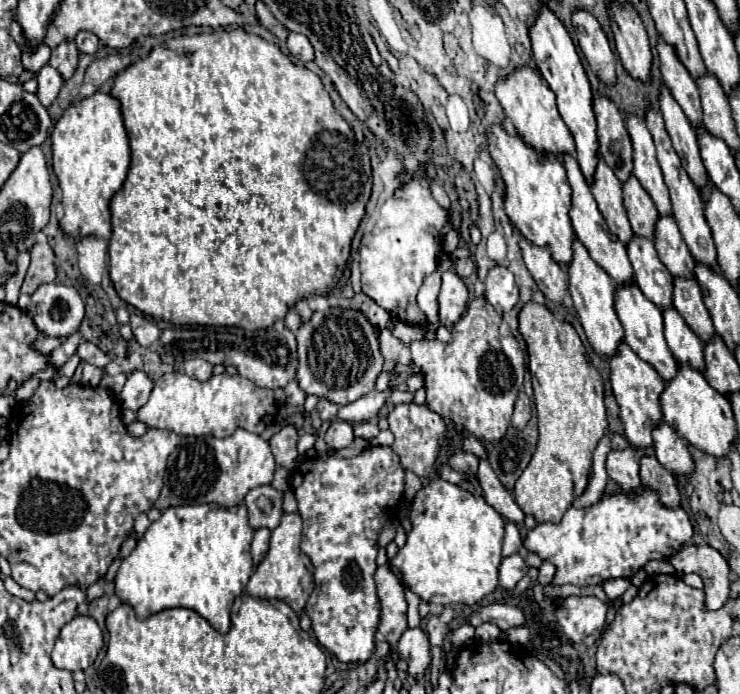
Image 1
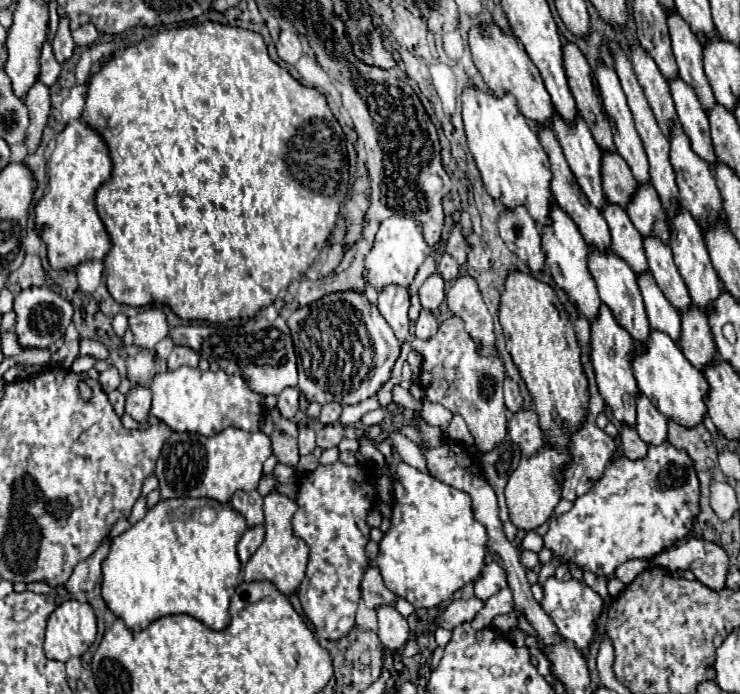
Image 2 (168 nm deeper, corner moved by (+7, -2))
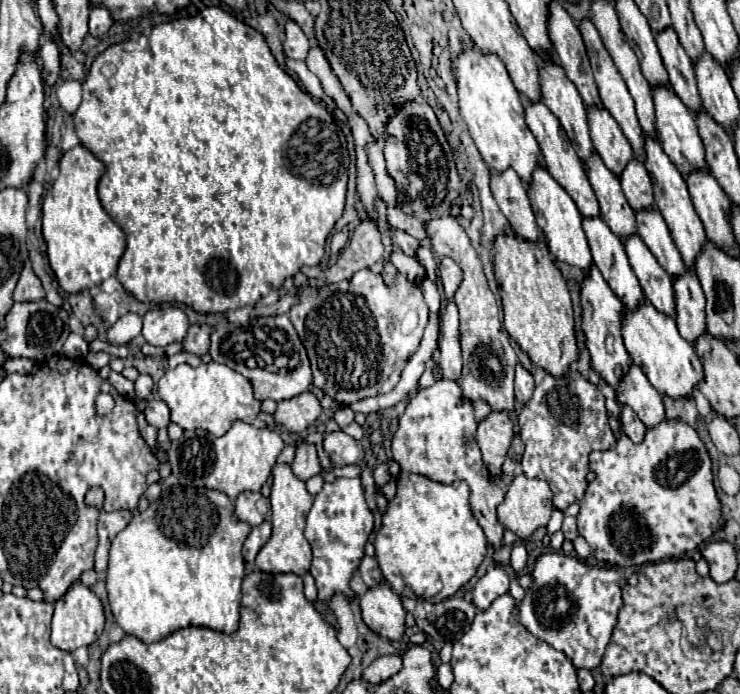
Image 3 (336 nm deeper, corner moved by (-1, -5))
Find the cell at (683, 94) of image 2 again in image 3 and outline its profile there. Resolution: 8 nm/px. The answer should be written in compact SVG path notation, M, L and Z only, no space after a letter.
M668 26L656 32L656 44L662 56L664 68L668 72L668 82L672 84L672 88L676 88L676 94L680 96L680 100L684 100L684 104L688 104L688 108L696 112L702 100L700 100L700 94L696 92L696 80L692 80L692 60L682 48L674 28Z

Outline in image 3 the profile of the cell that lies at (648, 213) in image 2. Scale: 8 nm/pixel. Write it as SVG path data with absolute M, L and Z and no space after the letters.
M632 158L618 178L622 184L624 196L634 210L652 208L652 204L654 204L652 180L650 180L650 176L648 176L648 172L640 160Z

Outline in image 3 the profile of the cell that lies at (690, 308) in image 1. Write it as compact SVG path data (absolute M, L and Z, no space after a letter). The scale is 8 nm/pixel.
M656 208L636 212L636 230L640 238L646 242L646 246L650 248L650 252L658 258L660 266L670 276L676 276L676 272L684 272L682 256L670 236L664 218Z

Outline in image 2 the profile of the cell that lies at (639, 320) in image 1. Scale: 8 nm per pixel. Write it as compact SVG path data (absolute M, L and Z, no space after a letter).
M590 247L588 267L590 267L590 273L592 273L594 281L596 281L598 295L602 299L602 303L610 307L610 311L612 311L614 319L618 321L618 325L624 327L630 333L630 337L634 339L634 343L640 349L646 349L648 337L650 337L650 323L648 323L648 317L646 317L642 293L640 293L640 287L636 283L636 275L632 273L632 269L628 269L628 265L624 263L624 259L616 257L612 251L600 253L594 247Z

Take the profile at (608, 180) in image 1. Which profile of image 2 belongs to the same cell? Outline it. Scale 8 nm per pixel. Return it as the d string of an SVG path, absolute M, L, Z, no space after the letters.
M554 115L552 129L564 149L566 161L584 195L598 211L604 211L606 197L602 191L602 171L600 171L602 151L596 145L590 129L584 125L584 119L578 117L576 125L568 125L562 117Z

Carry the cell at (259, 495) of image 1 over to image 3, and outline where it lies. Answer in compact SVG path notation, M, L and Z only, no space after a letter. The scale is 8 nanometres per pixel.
M242 492L234 502L236 502L236 516L242 520L242 522L248 522L250 526L258 526L260 522L264 520L270 520L270 502L264 498L264 514L258 512L258 502L260 502L262 494L258 492Z

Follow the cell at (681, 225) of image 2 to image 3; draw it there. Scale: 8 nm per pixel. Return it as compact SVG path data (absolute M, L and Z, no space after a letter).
M644 134L644 154L646 154L644 166L646 166L646 170L652 178L652 186L654 186L654 204L668 224L672 240L684 258L684 264L688 264L688 268L692 268L692 260L696 260L696 252L700 252L700 244L704 244L706 232L704 232L704 226L694 210L694 204L692 204L690 194L686 190L684 178L682 178L680 170L672 164L672 160L666 156L666 152L658 144L658 140L648 134Z

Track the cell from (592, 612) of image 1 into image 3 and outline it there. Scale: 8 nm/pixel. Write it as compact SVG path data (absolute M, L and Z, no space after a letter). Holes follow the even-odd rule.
M546 552L536 558L530 576L534 582L526 590L520 602L518 620L538 640L550 644L558 652L564 652L576 668L586 668L586 670L598 668L604 650L610 642L612 630L616 626L616 616L622 608L620 572L614 566L590 564L580 558L568 556L564 552ZM562 596L570 596L570 600L574 602L574 612L566 622L562 616L564 600L562 602L558 600Z

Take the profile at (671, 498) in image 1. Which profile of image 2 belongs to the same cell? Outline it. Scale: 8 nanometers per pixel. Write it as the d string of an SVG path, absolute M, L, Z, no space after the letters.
M622 427L622 447L624 447L624 455L632 461L638 461L638 459L644 459L646 453L648 453L648 445L644 445L644 441L640 441L636 429L632 427Z

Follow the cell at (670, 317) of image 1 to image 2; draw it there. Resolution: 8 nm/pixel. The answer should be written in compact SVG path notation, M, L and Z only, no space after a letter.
M644 273L638 277L638 285L644 297L646 313L650 319L650 327L654 331L662 331L670 335L674 343L680 341L680 313L668 303L664 293L654 283L654 277L650 273Z

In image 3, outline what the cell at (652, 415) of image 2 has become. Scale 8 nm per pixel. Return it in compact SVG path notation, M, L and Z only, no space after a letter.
M634 362L630 364L628 372L618 382L616 400L620 404L628 404L648 428L652 428L652 424L660 424L660 420L666 418L662 396L650 384L642 368L636 366Z

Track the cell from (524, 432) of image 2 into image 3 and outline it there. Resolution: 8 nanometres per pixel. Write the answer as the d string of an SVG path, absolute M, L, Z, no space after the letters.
M570 370L562 378L554 378L552 374L546 374L542 382L534 388L534 396L524 404L524 412L520 412L518 416L518 424L520 424L520 436L526 444L526 450L522 456L522 472L528 478L544 478L550 484L550 490L554 494L552 506L558 510L564 510L572 502L582 500L588 486L586 482L588 452L612 448L612 444L616 442L614 432L608 426L602 392L590 380L586 380L578 370Z

